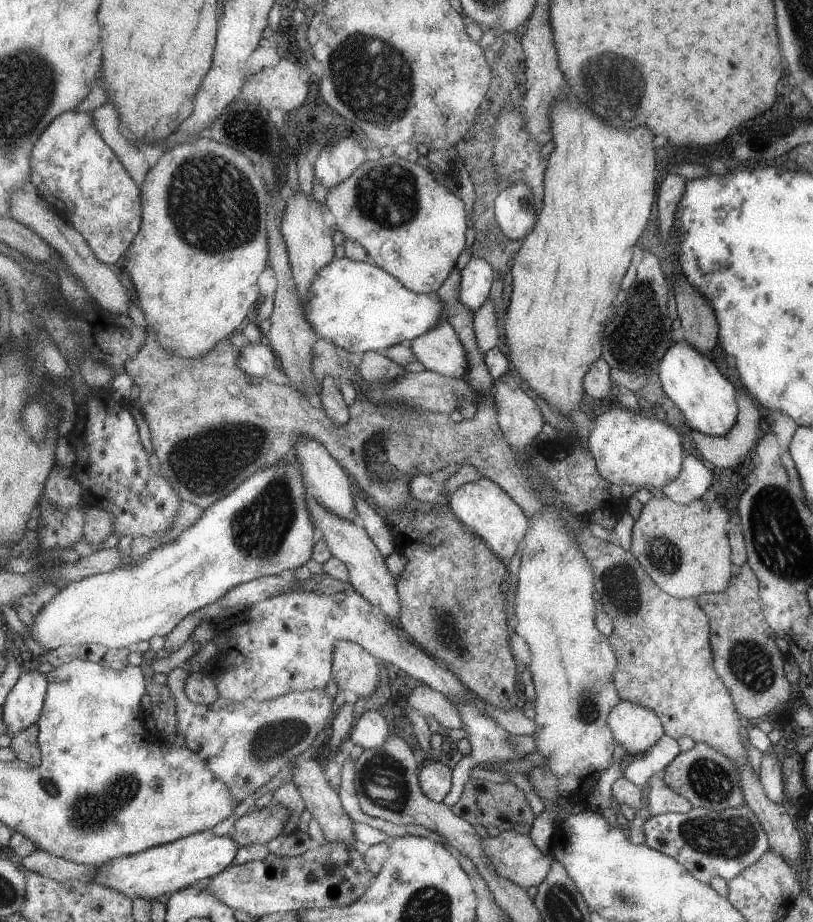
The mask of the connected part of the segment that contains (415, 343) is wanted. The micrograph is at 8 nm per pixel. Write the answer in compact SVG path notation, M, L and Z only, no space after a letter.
M447 319L412 338L409 347L427 371L455 378L462 378L468 371L466 351Z

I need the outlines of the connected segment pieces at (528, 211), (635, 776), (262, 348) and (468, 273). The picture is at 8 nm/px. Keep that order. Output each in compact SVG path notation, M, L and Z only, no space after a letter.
M518 182L499 190L494 198L494 217L509 240L525 238L535 224L533 194L526 183Z
M663 735L658 742L641 756L630 758L623 766L622 775L635 786L642 787L659 770L663 770L679 753L675 739Z
M247 343L238 348L238 368L248 375L263 377L269 368L275 366L276 356L265 344Z
M470 257L460 271L458 299L469 310L475 310L490 294L490 263L483 259Z

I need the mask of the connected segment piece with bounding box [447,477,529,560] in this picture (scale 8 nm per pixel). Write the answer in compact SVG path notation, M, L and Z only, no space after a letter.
M479 477L462 484L450 494L447 507L463 526L486 543L499 560L510 558L521 548L523 537L529 527L529 518L523 514L522 507L491 479Z

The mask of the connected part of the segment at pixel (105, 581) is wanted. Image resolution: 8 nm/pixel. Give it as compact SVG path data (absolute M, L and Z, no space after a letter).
M289 454L283 462L251 474L237 489L206 509L204 515L176 541L152 550L143 556L143 560L140 558L137 565L131 564L110 573L72 582L38 614L34 625L27 627L29 636L43 649L51 650L63 645L91 643L112 649L134 647L137 642L147 641L153 636L165 638L185 616L218 601L231 587L300 567L309 560L311 549L314 548L313 525L309 511L305 510L298 461Z

